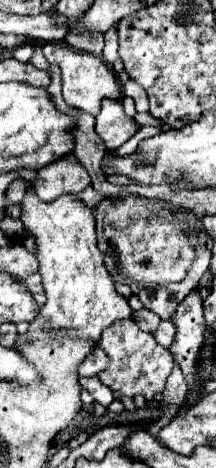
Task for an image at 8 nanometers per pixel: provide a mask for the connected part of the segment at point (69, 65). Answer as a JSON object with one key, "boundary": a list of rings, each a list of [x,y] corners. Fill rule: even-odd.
{"boundary":[[[47,43],[43,45],[43,55],[49,63],[55,63],[61,67],[61,79],[63,79],[63,99],[67,105],[83,109],[91,115],[97,115],[101,111],[103,99],[121,99],[121,87],[115,79],[115,73],[95,55],[85,51],[69,49],[65,43]]]}

